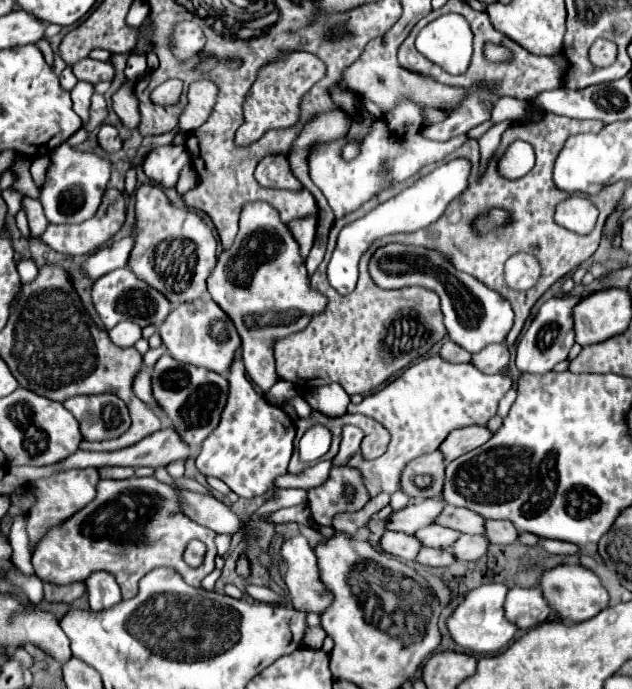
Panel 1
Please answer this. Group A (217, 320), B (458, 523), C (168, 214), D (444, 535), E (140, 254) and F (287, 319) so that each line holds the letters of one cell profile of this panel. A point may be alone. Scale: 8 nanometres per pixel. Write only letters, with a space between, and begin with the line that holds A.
A
B
C E
D
F

